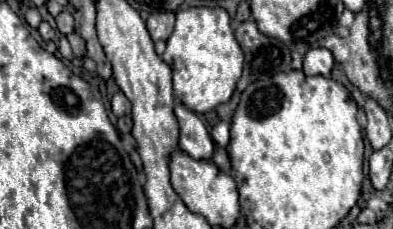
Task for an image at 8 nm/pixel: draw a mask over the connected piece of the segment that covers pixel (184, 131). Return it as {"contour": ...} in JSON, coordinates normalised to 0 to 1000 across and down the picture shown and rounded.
{"contour":[[[450,454],[445,507],[450,507],[455,559],[461,559],[455,646],[496,699],[537,699],[547,638],[542,638],[542,611],[537,611],[527,559],[501,515],[501,498],[476,480],[466,454]]]}

